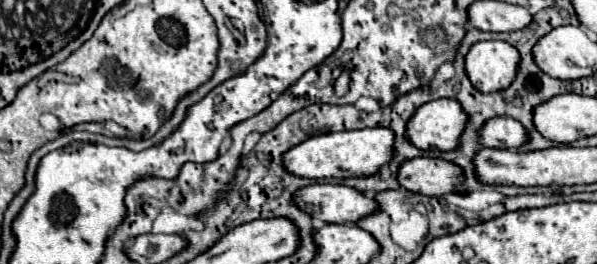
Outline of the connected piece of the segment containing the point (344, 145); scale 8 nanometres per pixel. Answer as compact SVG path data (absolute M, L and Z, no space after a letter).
M365 128L351 132L329 132L311 136L283 152L283 166L289 174L301 178L353 178L375 174L393 156L393 132L385 128Z

